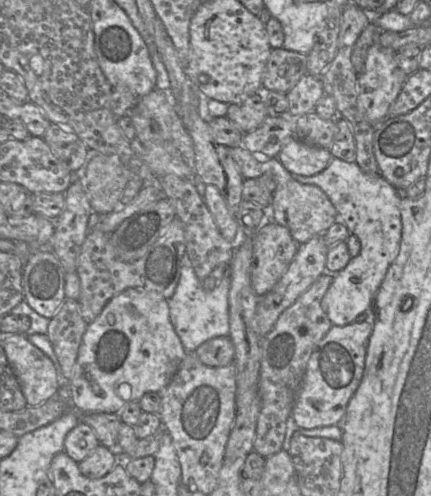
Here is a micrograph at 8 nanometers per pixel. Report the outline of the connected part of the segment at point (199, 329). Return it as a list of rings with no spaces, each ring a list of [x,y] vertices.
[[[187,254],[181,260],[180,278],[173,295],[167,300],[171,324],[186,351],[195,351],[205,341],[228,336],[228,292],[230,275],[227,273],[212,291],[205,291]]]

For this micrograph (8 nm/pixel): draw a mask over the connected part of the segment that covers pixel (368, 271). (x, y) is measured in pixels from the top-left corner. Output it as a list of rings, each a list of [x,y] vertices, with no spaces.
[[[336,157],[332,158],[326,169],[316,175],[292,176],[300,183],[320,187],[336,208],[339,220],[346,225],[350,234],[360,240],[360,253],[351,257],[344,269],[333,274],[333,281],[321,302],[322,309],[333,325],[346,326],[355,322],[369,307],[374,307],[374,295],[389,266],[399,254],[402,237],[400,191],[380,173],[366,173],[356,162],[347,162]]]

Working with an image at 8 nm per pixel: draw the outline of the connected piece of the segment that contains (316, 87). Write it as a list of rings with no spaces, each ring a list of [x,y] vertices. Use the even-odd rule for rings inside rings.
[[[306,74],[286,95],[289,102],[288,112],[300,116],[315,111],[316,104],[325,94],[318,77]]]

